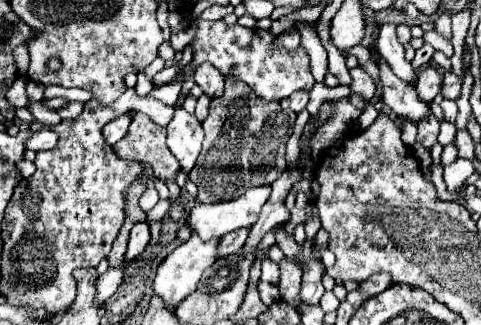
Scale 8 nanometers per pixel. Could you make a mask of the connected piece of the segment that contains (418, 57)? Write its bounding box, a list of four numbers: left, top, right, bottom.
[411,43,435,67]

